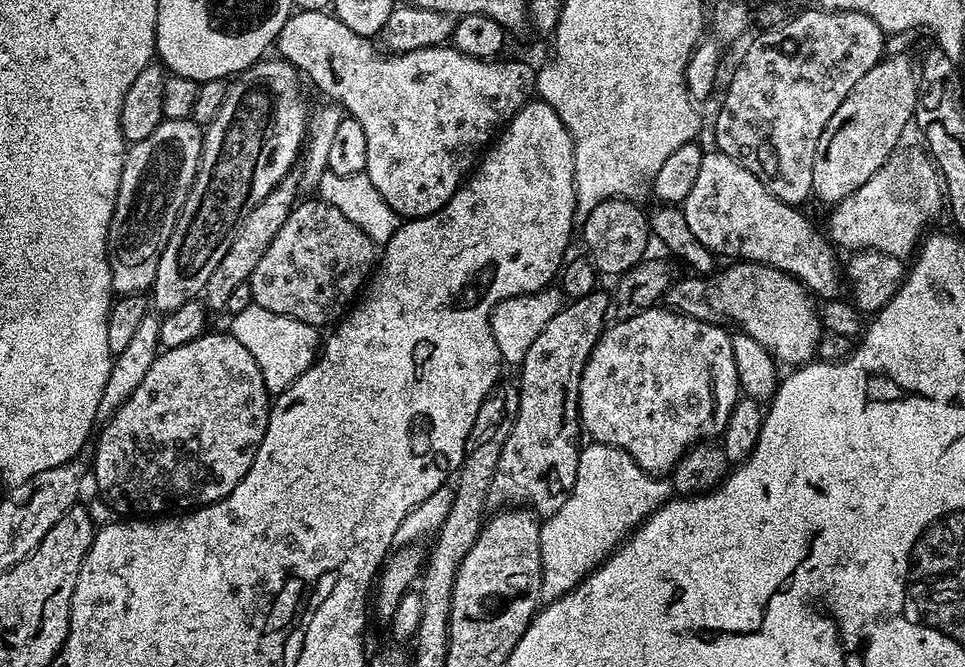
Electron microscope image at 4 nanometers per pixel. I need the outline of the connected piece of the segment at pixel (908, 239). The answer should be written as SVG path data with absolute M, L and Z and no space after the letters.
M906 144L896 148L865 184L829 212L826 232L837 249L881 252L906 260L919 247L928 224L944 212L942 181L930 154L923 147Z

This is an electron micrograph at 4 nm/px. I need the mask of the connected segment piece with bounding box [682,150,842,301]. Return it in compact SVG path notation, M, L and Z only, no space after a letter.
M715 150L705 151L702 158L702 166L698 169L698 179L694 181L693 188L690 189L690 194L684 199L683 205L684 217L686 218L686 226L690 226L690 231L693 232L694 238L698 238L698 242L702 242L702 246L706 246L717 257L720 256L732 256L728 258L735 258L740 262L751 262L754 264L768 264L772 268L776 268L779 272L787 272L789 276L795 276L797 280L801 281L805 288L812 293L813 297L819 298L821 301L834 300L841 295L842 292L842 272L836 269L836 256L833 245L830 243L829 237L825 235L823 231L820 232L807 220L806 217L800 213L799 207L782 202L776 196L768 193L768 187L762 181L760 177L753 174L750 170L746 170L746 166L742 166L738 162L734 162L734 158L730 158L726 154Z

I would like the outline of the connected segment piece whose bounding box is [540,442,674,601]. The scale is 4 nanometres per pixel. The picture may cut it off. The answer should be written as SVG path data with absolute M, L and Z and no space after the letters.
M585 443L578 458L578 478L574 478L574 486L568 491L566 502L562 502L562 510L540 524L540 557L544 567L541 597L545 601L557 600L571 588L581 584L647 520L651 512L658 511L673 496L671 483L667 479L654 477L642 470L642 466L638 466L638 462L634 462L634 458L626 454L626 450L609 444Z

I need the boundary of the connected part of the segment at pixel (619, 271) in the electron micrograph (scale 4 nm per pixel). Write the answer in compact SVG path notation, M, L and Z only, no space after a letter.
M617 198L598 202L594 210L582 221L584 248L587 259L592 261L601 277L619 278L645 259L644 251L650 241L650 220L632 198Z

